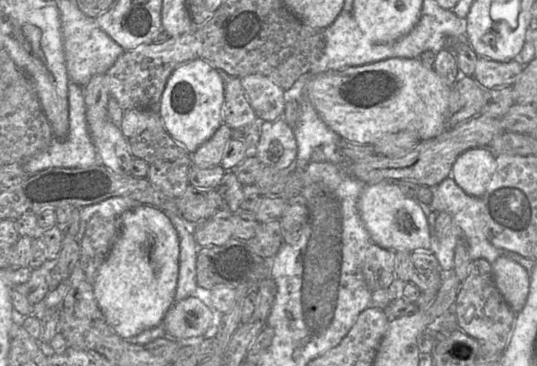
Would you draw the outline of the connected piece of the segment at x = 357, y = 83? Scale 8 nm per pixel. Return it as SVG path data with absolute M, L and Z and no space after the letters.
M389 58L309 77L304 95L341 139L373 146L380 138L411 131L420 141L443 133L452 90L418 58Z

